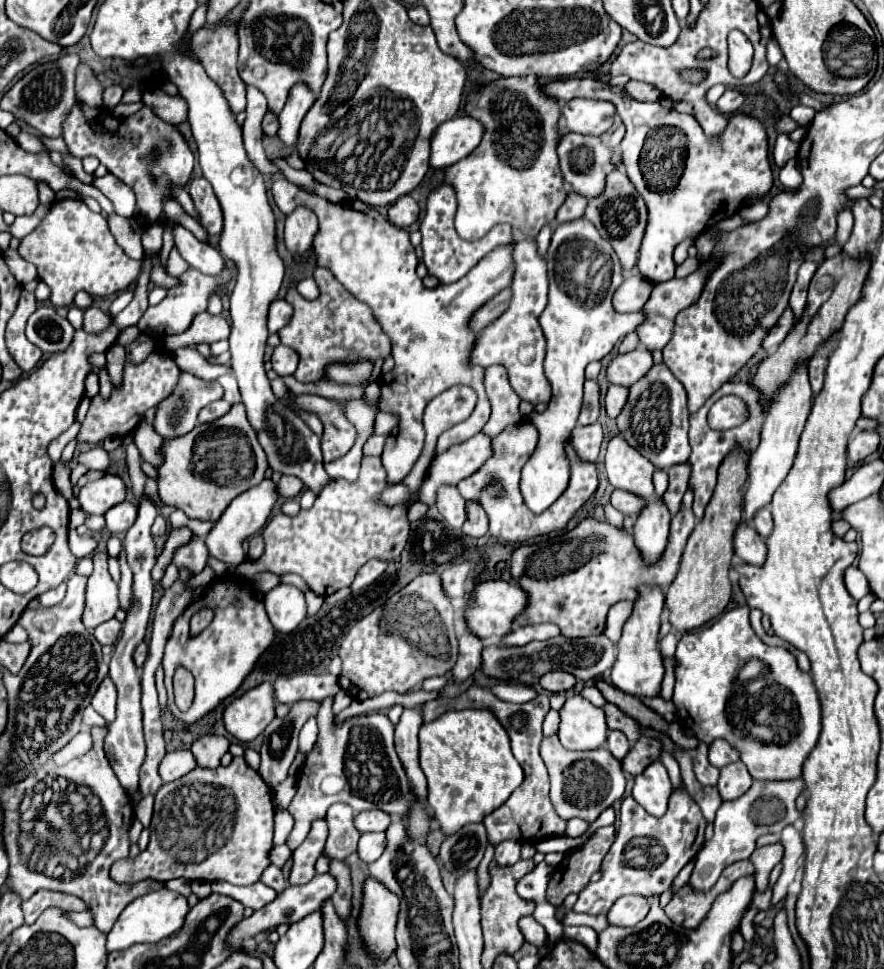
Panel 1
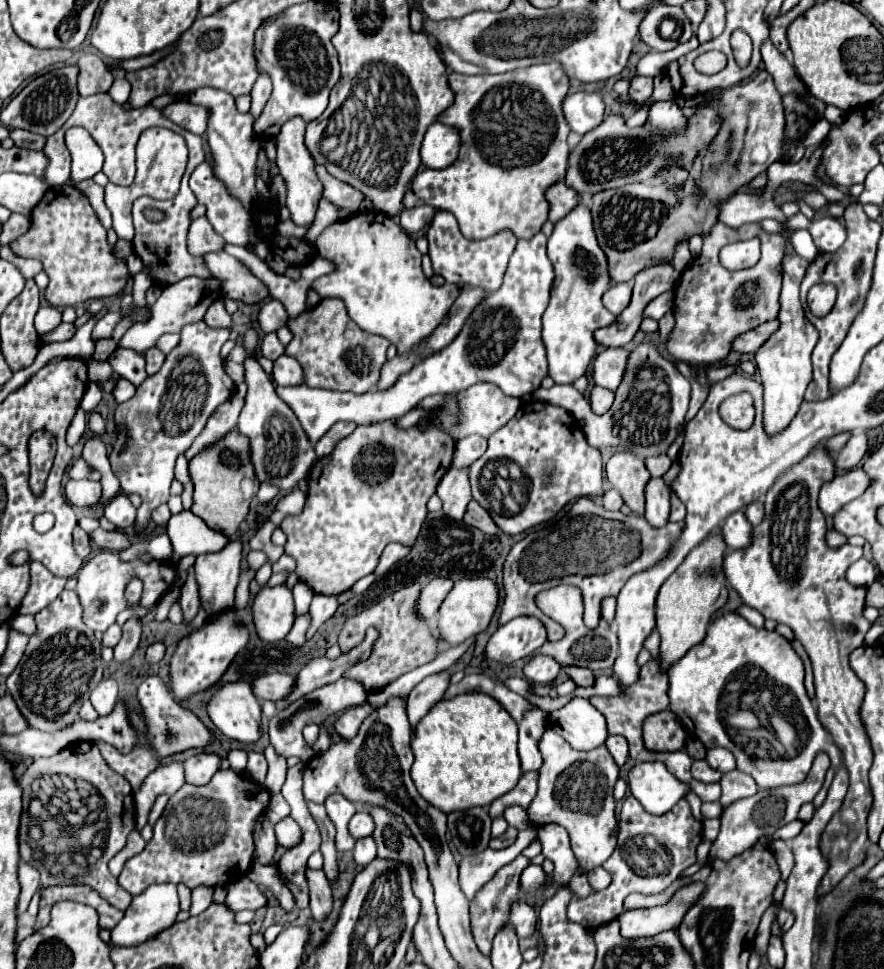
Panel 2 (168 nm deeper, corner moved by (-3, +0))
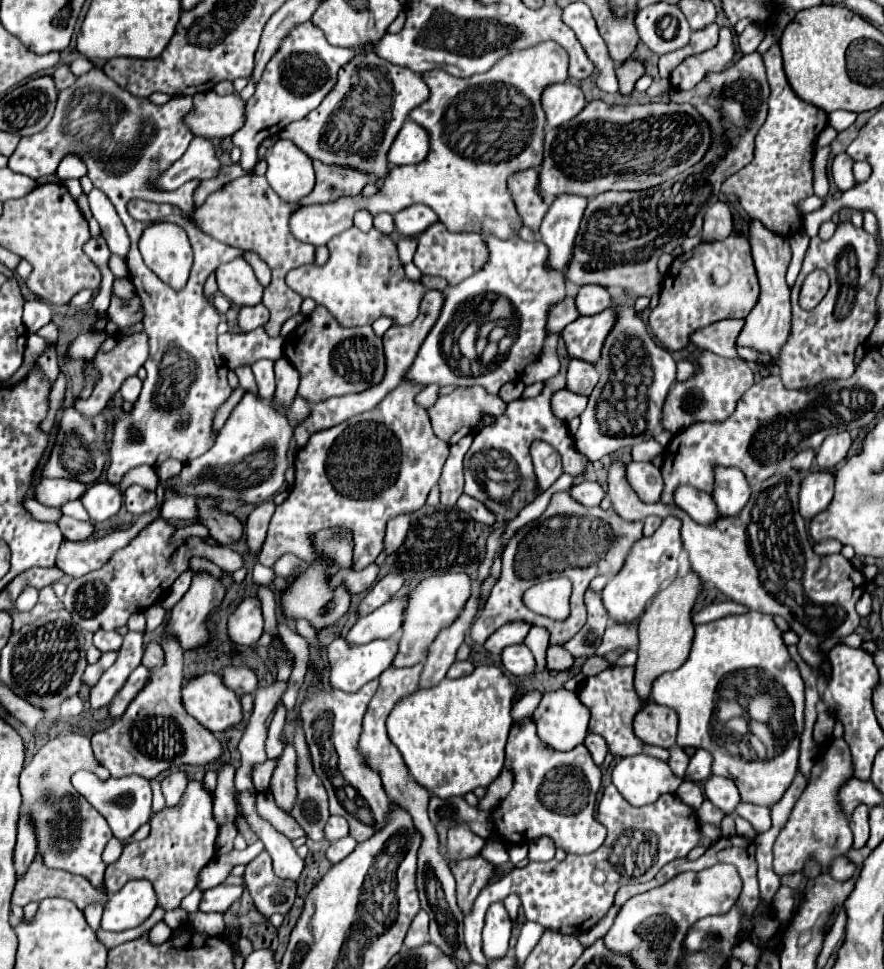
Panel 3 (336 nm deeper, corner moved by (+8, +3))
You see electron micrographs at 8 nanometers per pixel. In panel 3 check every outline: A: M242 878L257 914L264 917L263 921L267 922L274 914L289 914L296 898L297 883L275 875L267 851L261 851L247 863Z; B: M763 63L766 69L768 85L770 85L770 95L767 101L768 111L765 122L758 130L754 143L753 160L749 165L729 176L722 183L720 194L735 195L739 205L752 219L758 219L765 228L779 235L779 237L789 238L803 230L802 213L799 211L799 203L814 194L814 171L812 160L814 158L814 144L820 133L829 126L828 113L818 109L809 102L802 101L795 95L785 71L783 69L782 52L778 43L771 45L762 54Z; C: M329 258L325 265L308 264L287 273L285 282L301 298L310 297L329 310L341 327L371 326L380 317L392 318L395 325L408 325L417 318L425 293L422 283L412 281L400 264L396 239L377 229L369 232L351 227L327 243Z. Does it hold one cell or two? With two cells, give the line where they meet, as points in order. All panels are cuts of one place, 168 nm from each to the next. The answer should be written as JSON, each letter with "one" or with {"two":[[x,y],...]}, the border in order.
{"A":"one","B":"one","C":"one"}

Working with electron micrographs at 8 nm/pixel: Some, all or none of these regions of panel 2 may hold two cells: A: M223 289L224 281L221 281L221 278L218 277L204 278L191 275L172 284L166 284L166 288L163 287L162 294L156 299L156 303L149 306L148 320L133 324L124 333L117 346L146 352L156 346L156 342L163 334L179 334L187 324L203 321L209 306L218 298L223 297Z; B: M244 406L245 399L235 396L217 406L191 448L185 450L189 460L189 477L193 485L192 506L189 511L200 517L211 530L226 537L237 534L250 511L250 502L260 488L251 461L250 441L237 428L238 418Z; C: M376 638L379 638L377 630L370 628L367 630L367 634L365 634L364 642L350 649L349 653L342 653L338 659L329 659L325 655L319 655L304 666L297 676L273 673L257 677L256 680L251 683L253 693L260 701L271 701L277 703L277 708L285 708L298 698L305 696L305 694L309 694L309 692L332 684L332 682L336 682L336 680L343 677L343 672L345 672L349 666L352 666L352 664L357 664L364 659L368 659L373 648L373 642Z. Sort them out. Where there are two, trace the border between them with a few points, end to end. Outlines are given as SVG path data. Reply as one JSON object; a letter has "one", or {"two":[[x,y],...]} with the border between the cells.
{"A":"one","B":{"two":[[236,427],[234,426],[230,429],[221,439],[205,445],[189,460]]},"C":{"two":[[297,676],[292,690],[284,699],[277,703]]}}

